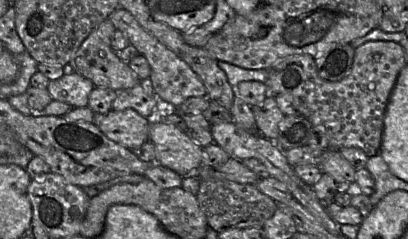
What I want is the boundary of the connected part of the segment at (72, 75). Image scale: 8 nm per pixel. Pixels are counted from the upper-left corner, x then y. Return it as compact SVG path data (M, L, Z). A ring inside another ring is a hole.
M69 63L63 67L65 74L59 79L50 80L47 86L52 99L72 107L88 106L89 95L94 88L93 82L73 71Z

